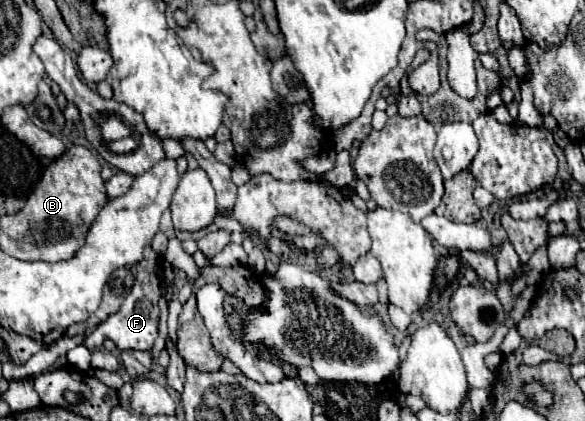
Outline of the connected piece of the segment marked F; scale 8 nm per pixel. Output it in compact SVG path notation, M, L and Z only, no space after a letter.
M147 247L143 261L137 265L137 275L135 275L135 285L127 299L123 301L121 309L107 317L103 323L97 325L97 329L85 339L85 347L89 351L95 351L103 345L105 339L111 339L117 349L127 351L127 349L145 349L149 351L157 339L157 323L159 323L159 297L161 297L161 277L159 277L159 255Z

